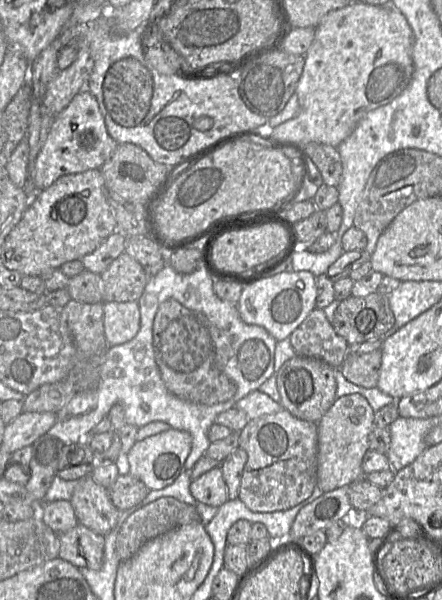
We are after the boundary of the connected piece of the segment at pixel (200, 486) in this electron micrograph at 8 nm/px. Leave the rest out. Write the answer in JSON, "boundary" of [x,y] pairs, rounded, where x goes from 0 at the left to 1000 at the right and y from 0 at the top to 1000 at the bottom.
{"boundary":[[[484,778],[441,800],[432,800],[434,828],[459,840],[498,845],[516,833],[514,812],[498,778]]]}

